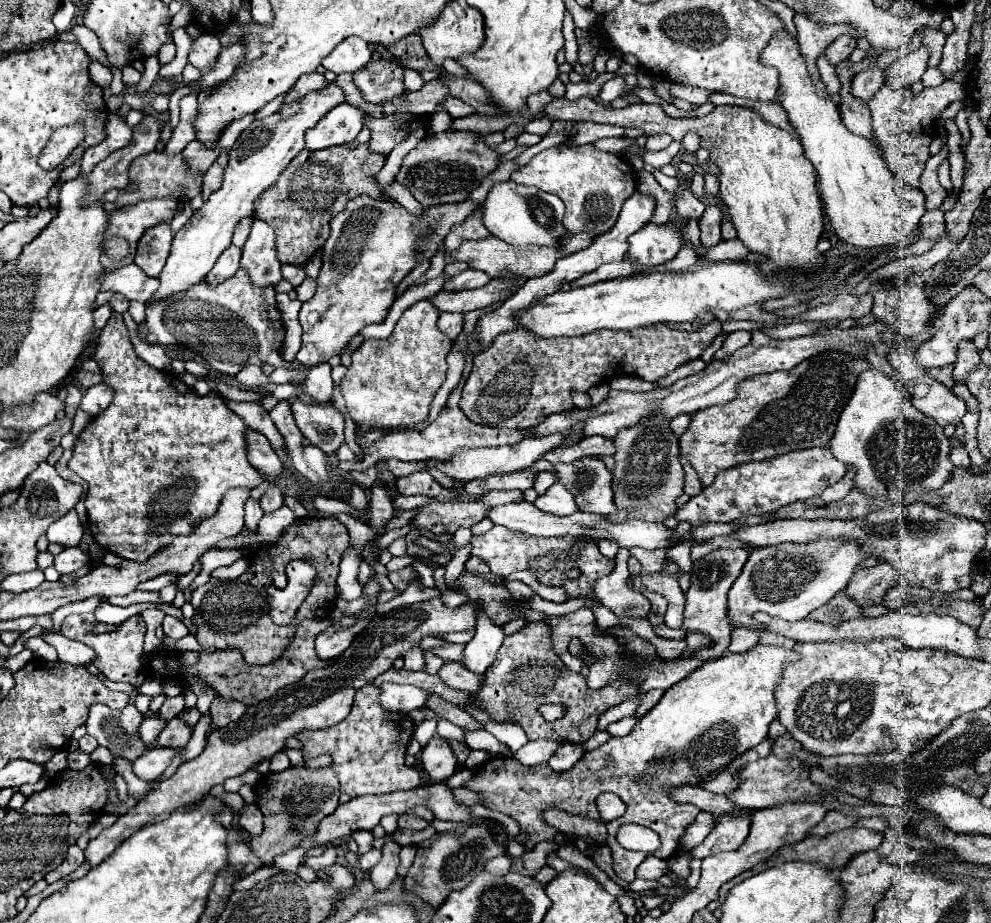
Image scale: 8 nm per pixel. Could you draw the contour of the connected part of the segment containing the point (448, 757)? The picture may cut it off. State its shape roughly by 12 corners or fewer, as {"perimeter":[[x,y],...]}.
{"perimeter":[[430,738],[420,756],[436,782],[450,778],[458,760],[450,742]]}

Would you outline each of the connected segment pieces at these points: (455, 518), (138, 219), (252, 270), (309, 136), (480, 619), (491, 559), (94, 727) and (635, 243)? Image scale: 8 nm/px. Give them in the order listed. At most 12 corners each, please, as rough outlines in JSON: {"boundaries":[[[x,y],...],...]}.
{"boundaries":[[[480,502],[420,508],[412,522],[430,530],[442,522],[454,534],[484,520],[492,506]],[[176,198],[146,200],[110,212],[106,234],[130,242],[134,262],[138,240],[154,224],[172,222]],[[254,220],[240,268],[252,284],[276,286],[274,230]],[[348,102],[306,132],[306,148],[352,142],[364,112]],[[484,612],[464,650],[464,666],[476,674],[494,662],[502,627]],[[494,526],[472,536],[492,574],[530,570],[530,560],[574,546],[572,536],[536,538]],[[94,704],[88,734],[114,758],[138,760],[148,746],[138,736],[136,706]],[[646,224],[628,238],[626,260],[654,268],[684,244],[674,224]]]}

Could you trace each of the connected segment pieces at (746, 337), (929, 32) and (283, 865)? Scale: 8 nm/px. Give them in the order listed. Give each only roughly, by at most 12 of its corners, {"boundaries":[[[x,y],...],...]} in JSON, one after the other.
{"boundaries":[[[732,332],[726,336],[714,360],[724,360],[738,348],[750,344],[750,332]],[[922,28],[922,44],[930,50],[928,66],[938,66],[946,34]],[[294,848],[276,858],[278,870],[296,870],[308,850]]]}

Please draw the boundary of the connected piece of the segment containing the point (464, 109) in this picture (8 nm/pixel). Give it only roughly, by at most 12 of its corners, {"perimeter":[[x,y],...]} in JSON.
{"perimeter":[[444,98],[442,106],[450,118],[462,118],[470,114],[466,102]]}

